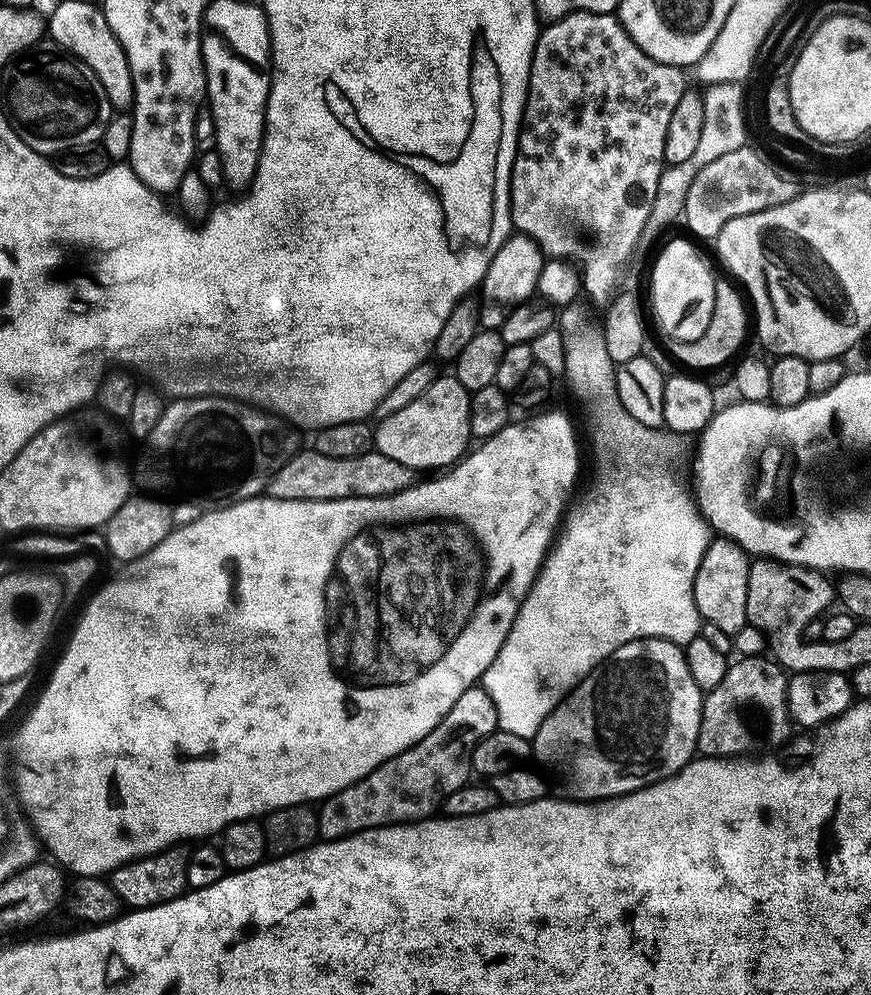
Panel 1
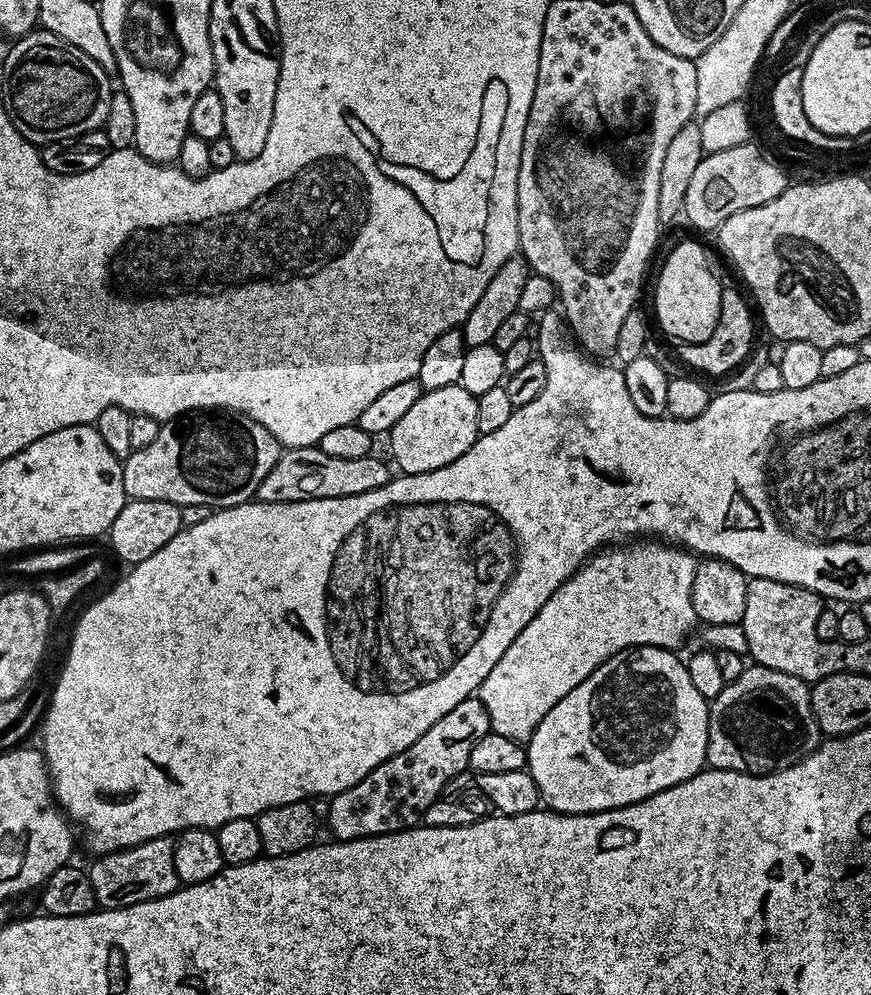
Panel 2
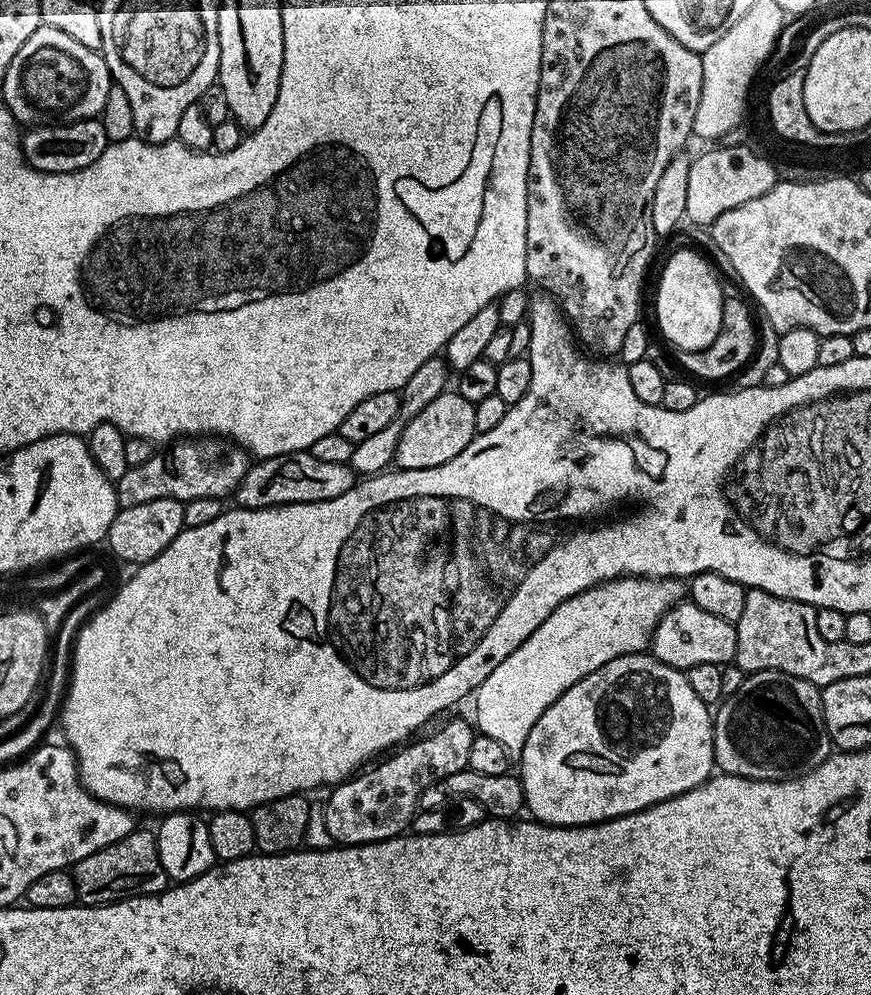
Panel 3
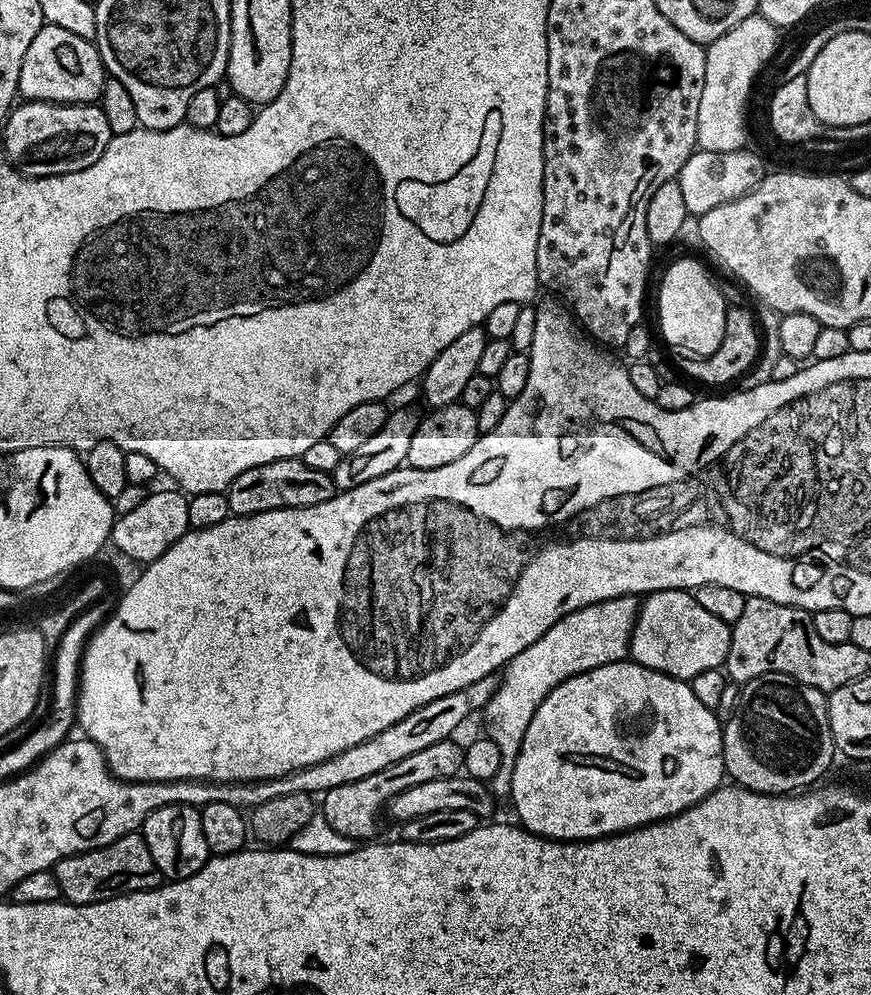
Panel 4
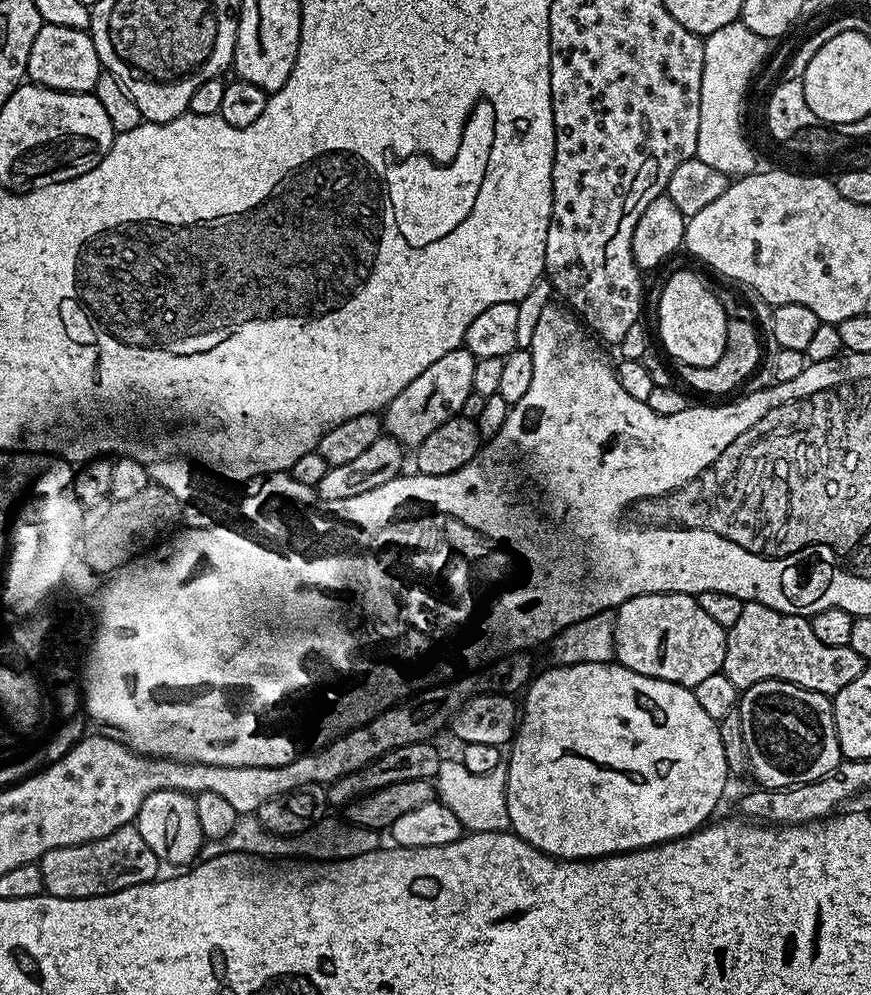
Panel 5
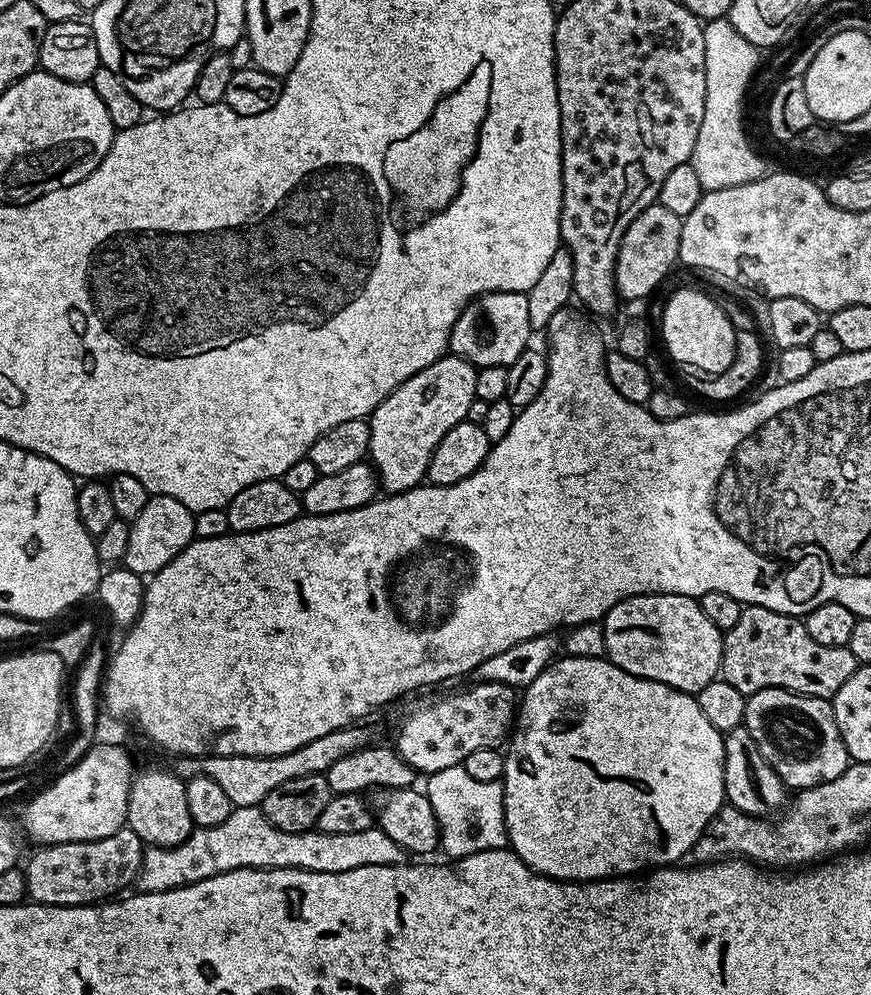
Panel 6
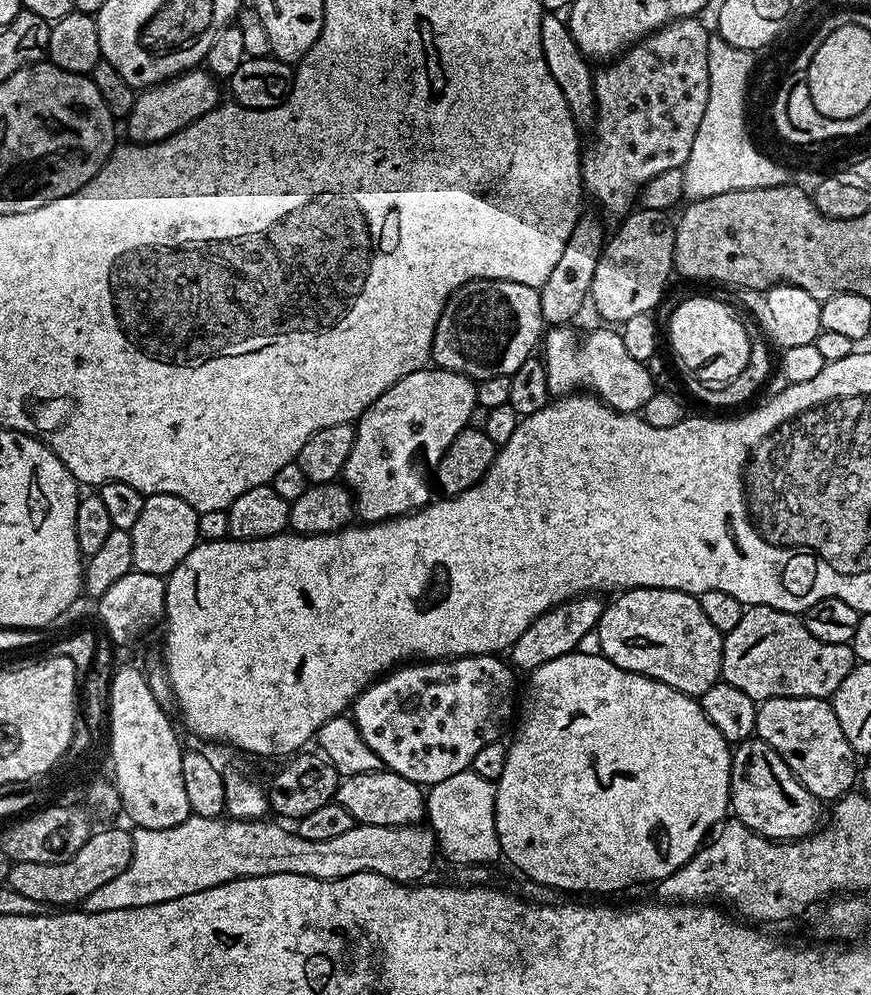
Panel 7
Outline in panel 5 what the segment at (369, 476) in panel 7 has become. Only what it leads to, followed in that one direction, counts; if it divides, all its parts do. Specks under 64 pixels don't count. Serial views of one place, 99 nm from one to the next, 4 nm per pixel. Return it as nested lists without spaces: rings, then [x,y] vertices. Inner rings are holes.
[[[463,346],[450,350],[450,354],[438,358],[402,394],[393,398],[388,407],[382,412],[382,428],[387,435],[393,436],[399,444],[405,446],[415,446],[420,444],[442,422],[450,418],[461,415],[464,410],[466,398],[470,398],[472,393],[472,383],[474,382],[474,366],[477,359],[472,351]]]

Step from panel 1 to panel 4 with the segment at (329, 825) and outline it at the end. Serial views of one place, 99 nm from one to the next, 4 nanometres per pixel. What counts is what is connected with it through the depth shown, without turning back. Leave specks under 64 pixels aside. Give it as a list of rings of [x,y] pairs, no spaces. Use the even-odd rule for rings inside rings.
[[[449,738],[434,742],[434,746],[426,746],[426,750],[410,754],[410,758],[402,758],[402,762],[386,766],[386,770],[378,770],[378,774],[370,774],[370,778],[362,778],[359,782],[350,782],[346,786],[334,786],[334,790],[325,792],[322,796],[322,814],[326,822],[330,822],[334,830],[351,836],[353,841],[371,841],[380,824],[380,812],[382,816],[389,802],[402,794],[402,790],[410,790],[410,786],[418,786],[421,782],[434,782],[438,778],[457,775],[463,769],[464,748],[454,741]]]

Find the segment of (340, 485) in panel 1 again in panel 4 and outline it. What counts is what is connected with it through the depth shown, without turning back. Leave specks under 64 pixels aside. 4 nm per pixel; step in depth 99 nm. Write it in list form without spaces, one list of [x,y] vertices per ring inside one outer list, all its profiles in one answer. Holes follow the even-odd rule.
[[[297,458],[266,462],[262,466],[254,466],[238,474],[231,486],[226,489],[226,495],[230,502],[231,515],[249,516],[266,510],[318,506],[318,502],[326,502],[336,495],[337,491],[336,484],[329,473],[310,470],[310,466],[306,466],[302,458]]]

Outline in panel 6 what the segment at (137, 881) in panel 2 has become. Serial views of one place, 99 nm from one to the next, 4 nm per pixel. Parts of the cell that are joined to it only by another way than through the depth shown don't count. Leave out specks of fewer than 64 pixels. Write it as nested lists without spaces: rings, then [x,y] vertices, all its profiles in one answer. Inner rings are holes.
[[[127,826],[110,834],[110,838],[98,838],[94,842],[37,847],[36,853],[29,858],[28,865],[26,860],[22,868],[28,887],[27,899],[37,904],[54,906],[78,906],[107,901],[137,883],[145,847],[144,841]]]

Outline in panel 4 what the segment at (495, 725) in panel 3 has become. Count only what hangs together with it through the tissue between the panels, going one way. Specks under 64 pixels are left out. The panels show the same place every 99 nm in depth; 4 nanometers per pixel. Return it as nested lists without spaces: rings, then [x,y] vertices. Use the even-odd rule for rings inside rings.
[[[619,596],[613,600],[603,600],[601,604],[591,604],[561,616],[538,642],[526,646],[503,669],[502,679],[497,683],[496,692],[482,710],[490,723],[496,727],[494,739],[498,750],[502,750],[502,763],[498,774],[490,782],[493,795],[502,800],[512,793],[514,762],[522,746],[526,726],[534,718],[534,710],[562,682],[574,678],[591,668],[603,664],[613,664],[629,655],[632,631],[638,615],[638,600],[635,596]]]

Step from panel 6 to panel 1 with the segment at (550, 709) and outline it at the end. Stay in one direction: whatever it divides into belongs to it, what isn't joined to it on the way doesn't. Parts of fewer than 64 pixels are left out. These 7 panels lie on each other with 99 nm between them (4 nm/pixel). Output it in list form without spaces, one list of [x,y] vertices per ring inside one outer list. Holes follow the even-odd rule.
[[[651,636],[645,640],[635,640],[626,642],[626,646],[618,646],[610,658],[602,661],[597,668],[590,673],[578,687],[572,689],[568,696],[548,715],[542,722],[542,726],[536,732],[531,741],[532,751],[535,759],[540,759],[542,763],[549,764],[554,771],[560,775],[560,780],[564,783],[564,788],[569,797],[574,800],[605,800],[611,796],[625,796],[631,792],[636,792],[640,788],[650,786],[662,778],[670,778],[682,766],[686,766],[697,755],[696,743],[698,742],[698,726],[702,718],[702,706],[704,696],[694,678],[690,678],[690,666],[686,666],[683,647],[669,640],[659,640]]]

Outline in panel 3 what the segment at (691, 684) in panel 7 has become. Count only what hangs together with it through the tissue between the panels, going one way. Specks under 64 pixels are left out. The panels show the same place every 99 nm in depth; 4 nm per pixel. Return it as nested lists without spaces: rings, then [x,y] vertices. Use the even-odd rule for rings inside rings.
[[[691,602],[674,605],[660,619],[650,645],[651,655],[666,666],[681,670],[703,666],[705,662],[728,665],[735,661],[737,650],[738,634],[735,623],[726,618],[718,618],[715,614],[709,614],[707,610],[702,610],[702,606]]]

